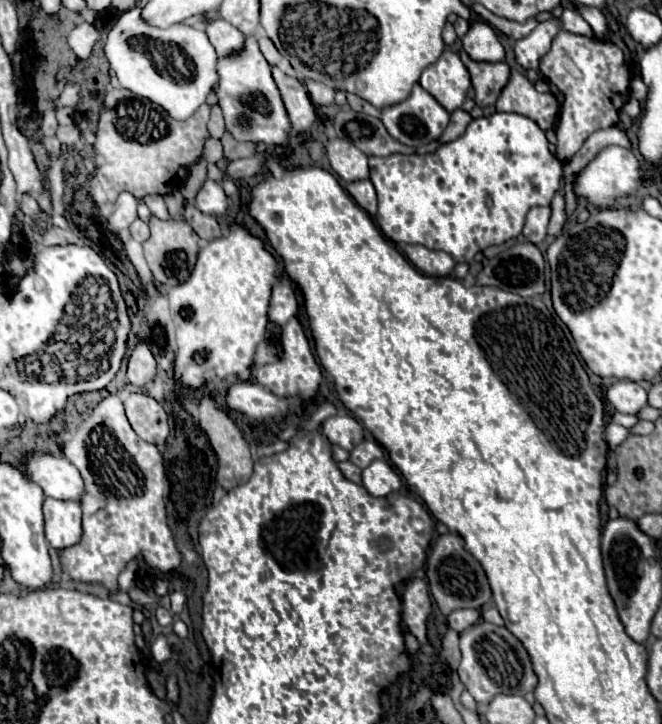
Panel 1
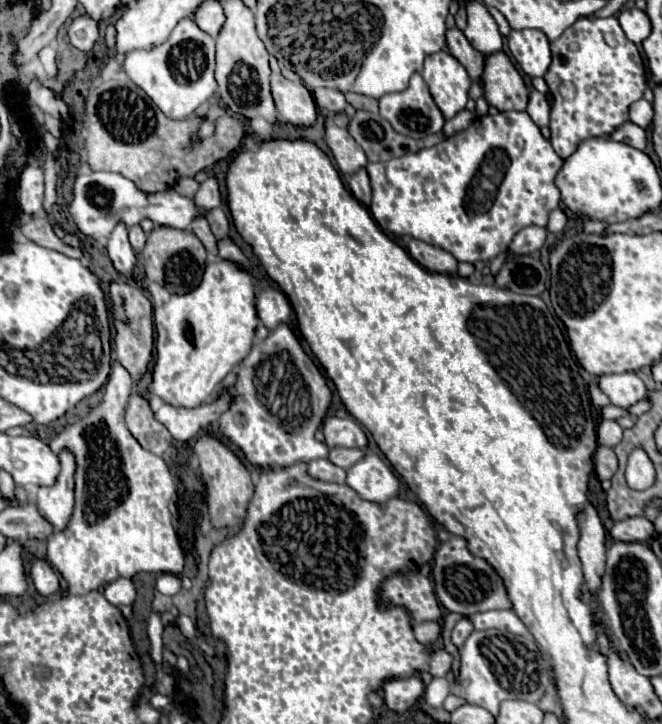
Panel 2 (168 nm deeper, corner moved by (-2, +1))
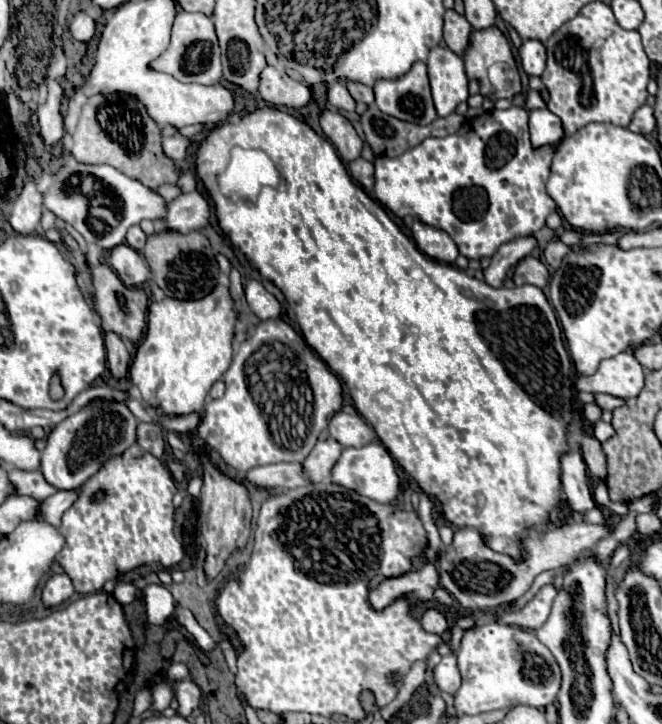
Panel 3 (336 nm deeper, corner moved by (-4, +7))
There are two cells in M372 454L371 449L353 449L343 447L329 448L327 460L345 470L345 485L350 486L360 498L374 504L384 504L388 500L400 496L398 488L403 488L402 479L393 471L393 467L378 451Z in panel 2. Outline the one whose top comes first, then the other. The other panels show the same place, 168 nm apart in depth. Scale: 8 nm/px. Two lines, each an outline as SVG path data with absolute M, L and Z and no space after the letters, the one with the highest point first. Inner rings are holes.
M333 447L329 448L327 460L332 462L333 465L339 466L340 469L348 469L348 467L353 466L353 463L361 460L366 449L353 449L353 448L343 448L343 447Z
M368 449L361 460L353 463L353 466L348 467L345 471L345 485L350 486L360 498L365 501L374 502L374 504L384 504L388 500L400 496L398 488L403 488L402 479L393 471L393 467L384 459L384 456L378 451Z

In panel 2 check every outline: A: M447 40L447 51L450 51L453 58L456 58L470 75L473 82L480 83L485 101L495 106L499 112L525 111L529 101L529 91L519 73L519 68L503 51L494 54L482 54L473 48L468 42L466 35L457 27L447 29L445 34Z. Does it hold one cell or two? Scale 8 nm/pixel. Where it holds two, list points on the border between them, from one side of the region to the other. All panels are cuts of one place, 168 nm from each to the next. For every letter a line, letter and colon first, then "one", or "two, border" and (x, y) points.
A: two, border (484, 54), (483, 67), (480, 71), (480, 83)

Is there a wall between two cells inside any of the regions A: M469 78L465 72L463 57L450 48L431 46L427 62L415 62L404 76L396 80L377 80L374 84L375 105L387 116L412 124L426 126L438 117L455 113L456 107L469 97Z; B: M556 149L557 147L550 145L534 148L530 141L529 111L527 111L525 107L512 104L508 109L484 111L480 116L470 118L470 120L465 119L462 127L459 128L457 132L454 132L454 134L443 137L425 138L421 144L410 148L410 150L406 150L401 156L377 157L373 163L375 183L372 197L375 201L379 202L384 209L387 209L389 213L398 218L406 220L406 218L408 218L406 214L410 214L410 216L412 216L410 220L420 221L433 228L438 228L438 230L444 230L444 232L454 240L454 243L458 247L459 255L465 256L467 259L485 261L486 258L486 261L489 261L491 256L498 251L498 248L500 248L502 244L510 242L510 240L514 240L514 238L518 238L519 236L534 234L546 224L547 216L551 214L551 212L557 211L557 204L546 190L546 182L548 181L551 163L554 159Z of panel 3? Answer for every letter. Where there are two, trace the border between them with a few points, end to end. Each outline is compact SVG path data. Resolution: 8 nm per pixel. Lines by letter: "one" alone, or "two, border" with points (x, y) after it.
A: two, border (425, 63), (429, 93), (438, 116)
B: one

